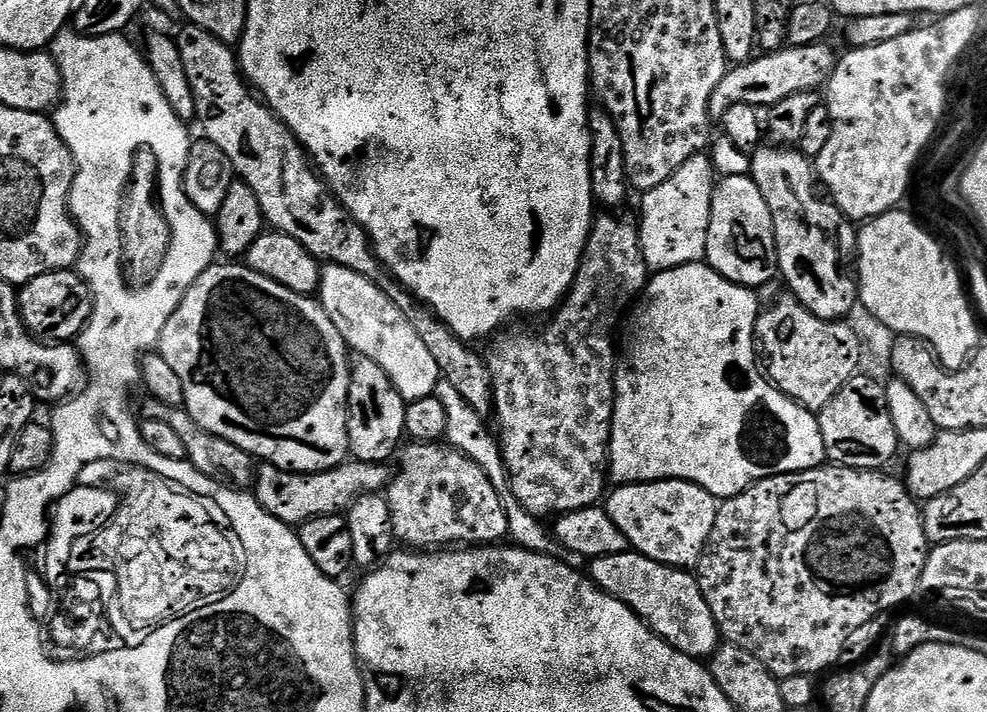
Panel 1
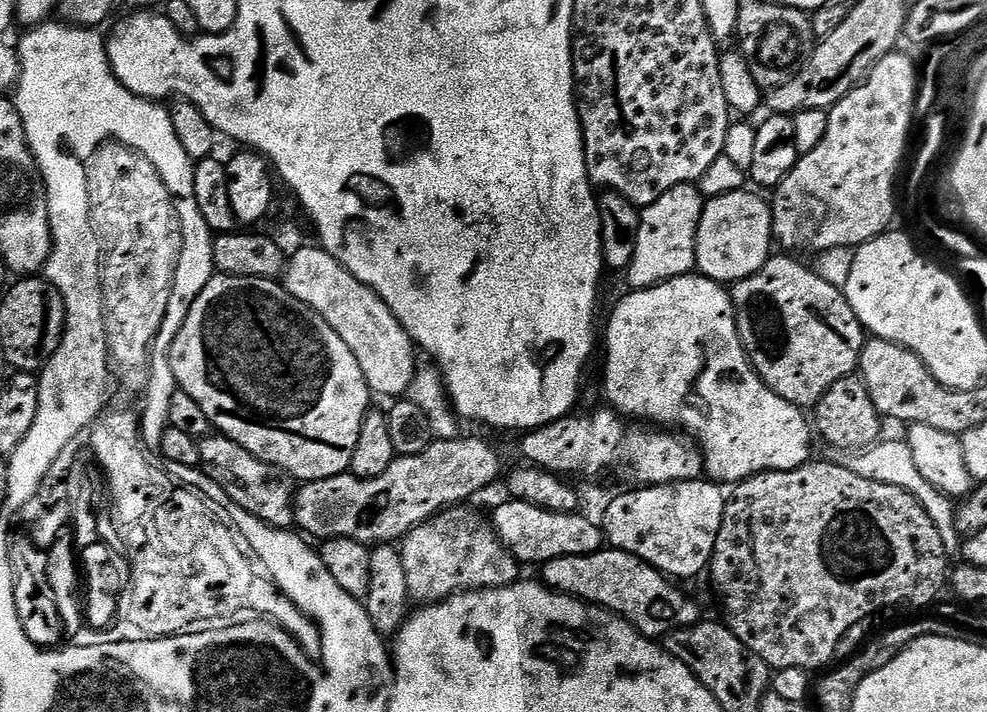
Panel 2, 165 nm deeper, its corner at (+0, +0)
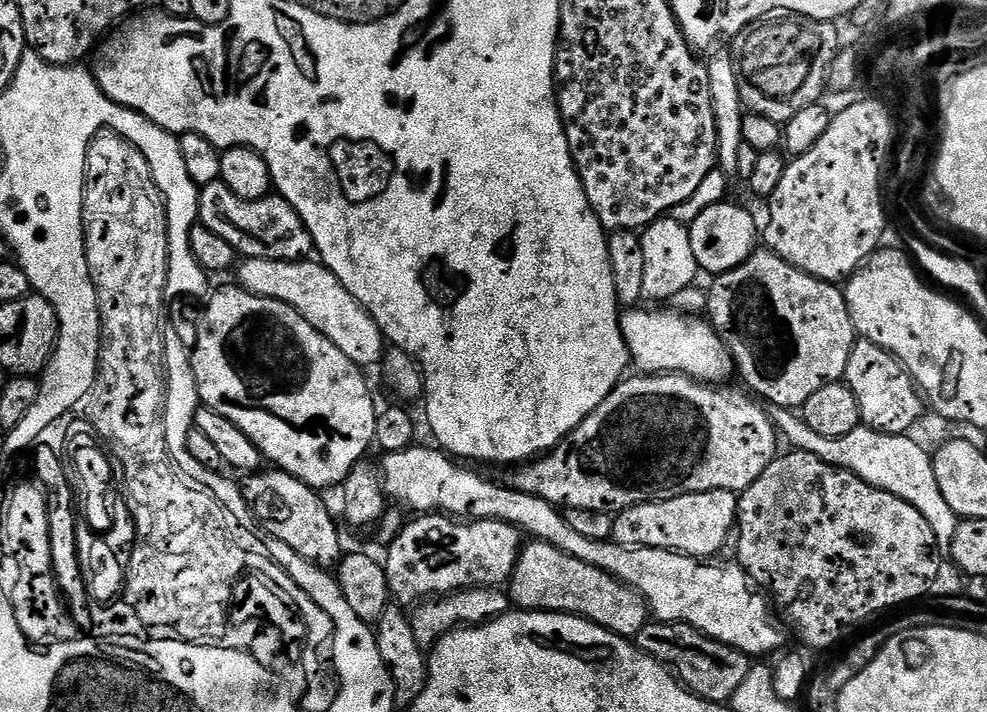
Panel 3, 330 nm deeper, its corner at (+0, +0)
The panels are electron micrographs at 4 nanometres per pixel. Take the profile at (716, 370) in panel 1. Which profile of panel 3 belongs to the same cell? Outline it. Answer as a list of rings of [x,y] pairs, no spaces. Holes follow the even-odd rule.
[[[628,310],[621,315],[620,329],[624,335],[624,341],[628,347],[628,354],[633,365],[636,364],[644,374],[679,374],[691,376],[702,384],[713,386],[723,385],[731,376],[734,376],[732,356],[728,353],[727,346],[720,341],[711,323],[707,319],[695,320],[692,316],[679,316],[676,312],[636,312],[640,310]]]

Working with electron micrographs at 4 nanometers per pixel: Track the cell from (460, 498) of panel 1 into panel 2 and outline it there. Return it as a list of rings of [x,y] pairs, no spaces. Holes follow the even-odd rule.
[[[468,506],[445,508],[426,523],[407,532],[398,549],[406,572],[409,597],[420,606],[438,604],[457,592],[505,588],[521,579],[520,561],[508,553],[491,523],[471,512]]]

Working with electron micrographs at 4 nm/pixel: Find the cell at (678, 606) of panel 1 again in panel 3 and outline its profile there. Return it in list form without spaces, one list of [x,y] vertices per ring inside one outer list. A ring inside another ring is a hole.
[[[528,542],[521,547],[520,557],[516,563],[516,569],[512,572],[512,578],[510,581],[510,600],[517,609],[525,612],[564,612],[568,616],[580,616],[584,620],[594,622],[598,626],[602,626],[606,630],[610,630],[614,634],[618,634],[625,638],[635,638],[635,636],[642,630],[642,626],[649,623],[650,620],[648,604],[640,597],[639,592],[637,592],[635,588],[630,588],[627,584],[623,584],[620,580],[616,580],[610,574],[606,574],[606,570],[598,570],[598,566],[590,566],[590,562],[582,562],[578,558],[574,558],[570,554],[558,550],[554,546],[539,542]]]

